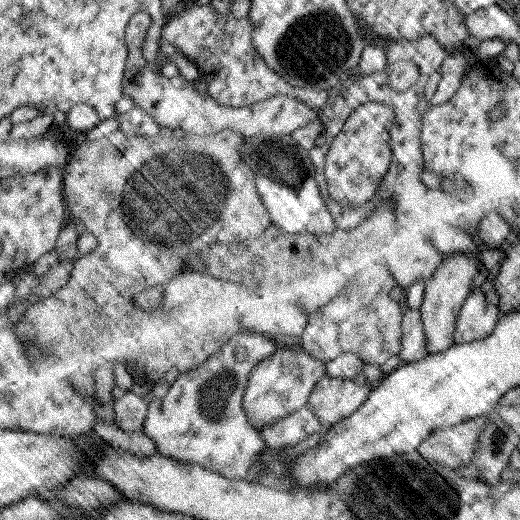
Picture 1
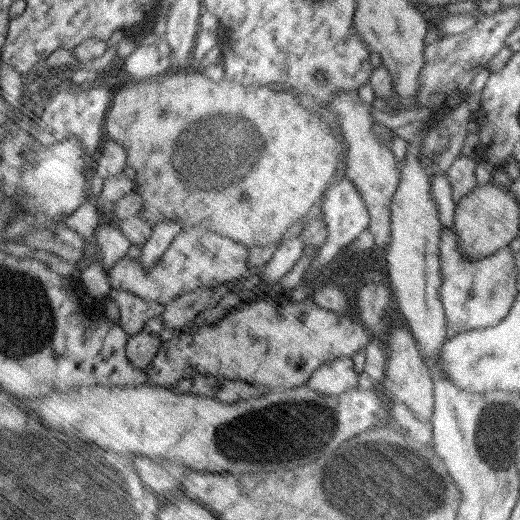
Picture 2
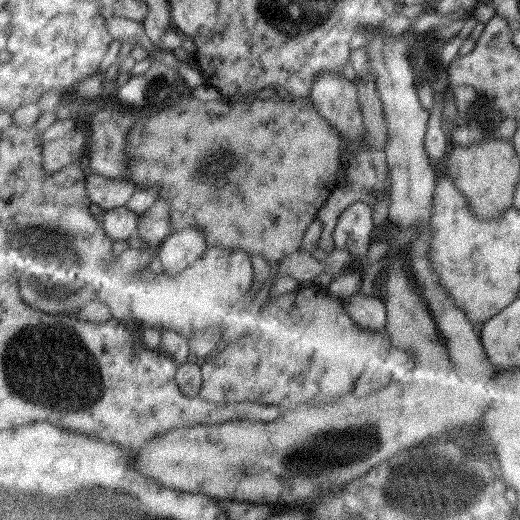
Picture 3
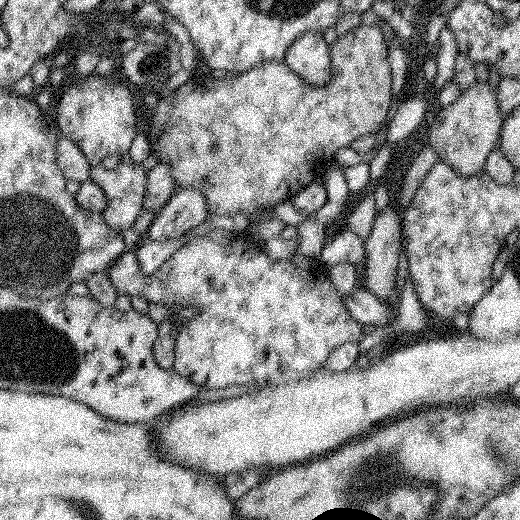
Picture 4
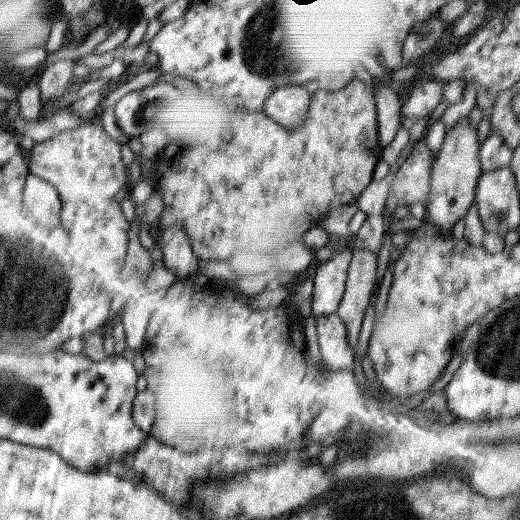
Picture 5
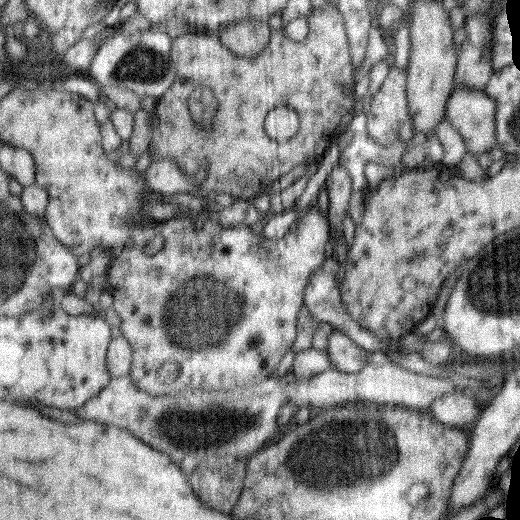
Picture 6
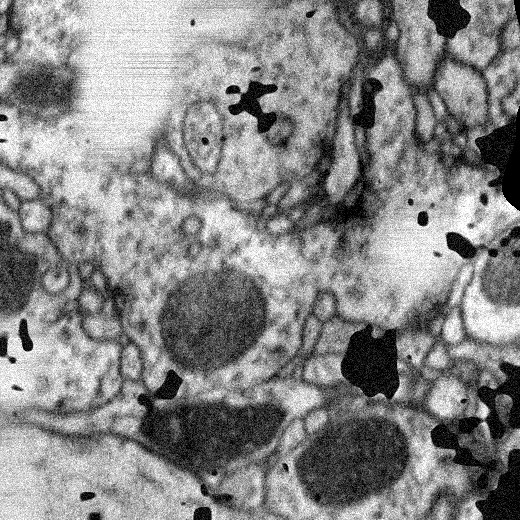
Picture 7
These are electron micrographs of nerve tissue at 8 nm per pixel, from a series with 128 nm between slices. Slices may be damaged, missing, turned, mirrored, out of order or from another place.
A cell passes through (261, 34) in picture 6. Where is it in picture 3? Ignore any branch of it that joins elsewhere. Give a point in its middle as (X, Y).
(336, 99)

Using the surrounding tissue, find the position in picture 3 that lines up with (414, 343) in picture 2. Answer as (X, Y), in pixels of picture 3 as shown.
(438, 336)

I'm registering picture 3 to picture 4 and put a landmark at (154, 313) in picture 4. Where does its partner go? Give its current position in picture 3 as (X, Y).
(187, 334)

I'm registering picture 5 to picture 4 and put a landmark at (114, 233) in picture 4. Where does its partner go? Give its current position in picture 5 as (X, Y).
(98, 288)

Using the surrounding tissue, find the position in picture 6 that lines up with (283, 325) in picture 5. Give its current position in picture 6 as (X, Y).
(263, 276)

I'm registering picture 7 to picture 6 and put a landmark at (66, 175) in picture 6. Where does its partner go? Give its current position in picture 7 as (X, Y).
(64, 194)

